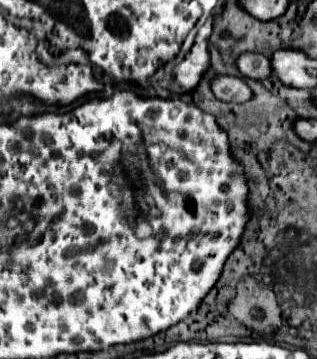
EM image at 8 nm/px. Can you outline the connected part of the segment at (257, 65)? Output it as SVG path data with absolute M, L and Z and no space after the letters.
M246 52L236 60L236 66L244 76L254 80L264 80L270 76L270 62L266 56L258 52Z

